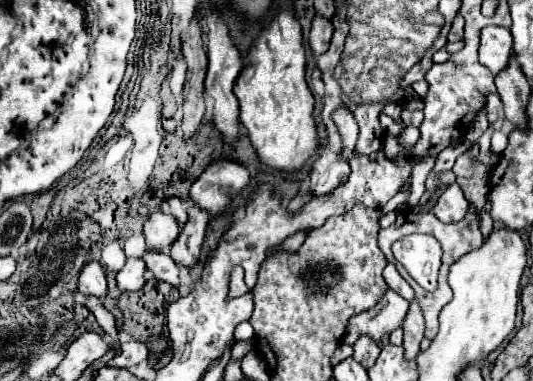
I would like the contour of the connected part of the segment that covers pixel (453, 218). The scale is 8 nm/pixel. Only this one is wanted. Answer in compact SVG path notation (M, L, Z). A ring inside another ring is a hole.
M451 184L437 198L433 214L441 222L459 222L459 220L463 220L467 210L469 210L469 202L465 200L461 188L457 184Z

